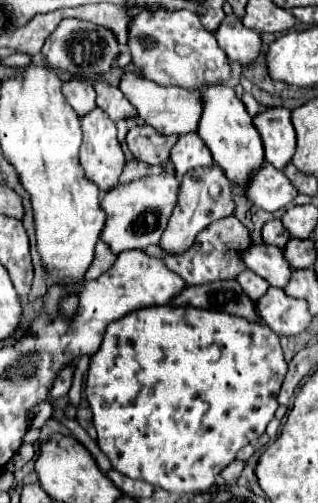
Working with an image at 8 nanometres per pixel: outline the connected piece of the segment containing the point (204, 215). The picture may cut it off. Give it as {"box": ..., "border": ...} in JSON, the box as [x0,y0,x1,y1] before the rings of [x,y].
{"box":[160,165,234,255],"border":[[[218,165],[210,167],[196,167],[188,171],[180,183],[178,203],[168,219],[168,227],[162,233],[160,247],[164,253],[180,255],[188,251],[196,239],[196,235],[206,229],[210,223],[230,217],[234,213],[234,201],[232,201],[232,181],[224,175],[224,171]]]}

